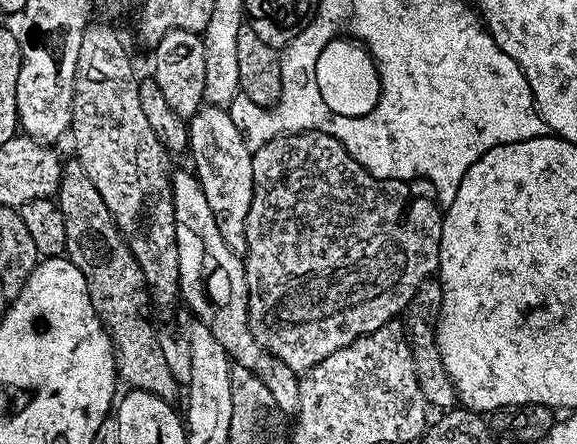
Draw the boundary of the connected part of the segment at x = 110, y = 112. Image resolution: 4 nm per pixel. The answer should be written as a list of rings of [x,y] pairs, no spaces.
[[[90,23],[83,34],[83,46],[79,46],[79,62],[75,66],[72,136],[73,144],[77,147],[76,163],[83,166],[87,178],[95,182],[95,190],[99,190],[103,202],[107,202],[107,210],[111,210],[117,229],[127,242],[135,262],[139,262],[139,270],[143,270],[143,278],[149,288],[152,303],[156,307],[157,304],[161,308],[171,307],[173,303],[178,302],[181,295],[181,278],[173,213],[170,157],[159,138],[155,138],[151,125],[143,115],[139,103],[139,76],[133,73],[129,52],[125,49],[120,34],[109,24]]]

